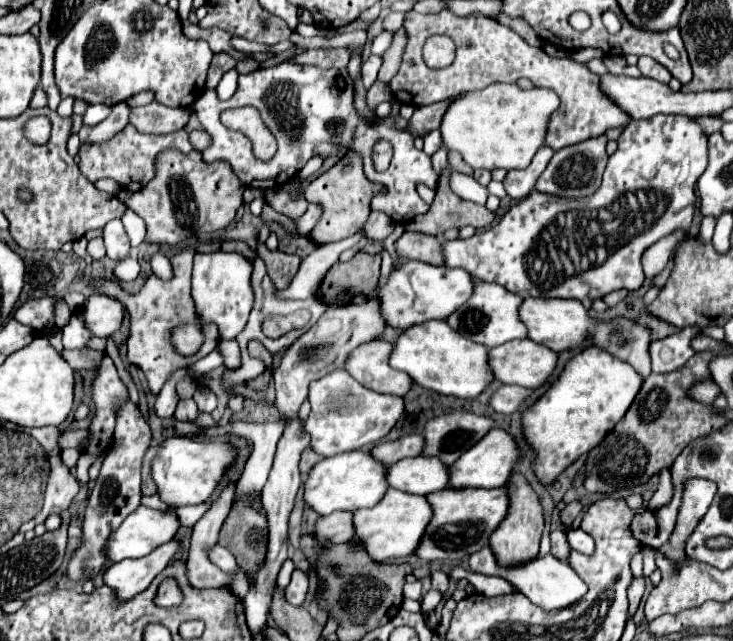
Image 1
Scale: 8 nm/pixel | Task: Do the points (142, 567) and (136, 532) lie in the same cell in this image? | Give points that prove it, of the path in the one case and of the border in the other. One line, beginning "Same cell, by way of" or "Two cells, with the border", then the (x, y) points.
Two cells, with the border (107, 564), (116, 564), (126, 559), (145, 557), (147, 554), (153, 553), (153, 550), (156, 550), (159, 546), (165, 545), (173, 539)

